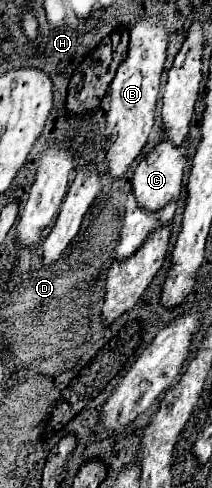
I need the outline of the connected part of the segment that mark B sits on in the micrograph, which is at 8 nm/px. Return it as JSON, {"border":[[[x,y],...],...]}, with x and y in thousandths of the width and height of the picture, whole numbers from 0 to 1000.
{"border":[[[665,37],[618,57],[608,82],[608,111],[590,127],[552,139],[552,152],[524,168],[524,221],[505,230],[505,324],[514,324],[514,352],[524,361],[561,365],[599,352],[618,332],[656,320],[665,303],[693,291],[693,279],[722,262],[731,242],[731,209],[750,189],[750,160],[769,148],[778,115],[797,94],[797,66],[769,37]]]}

